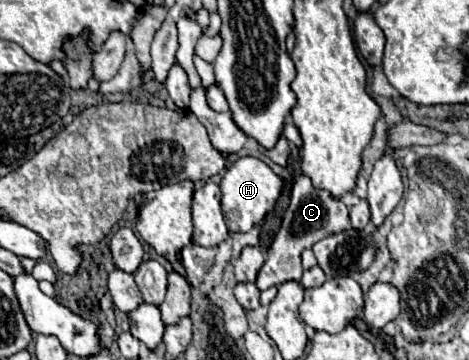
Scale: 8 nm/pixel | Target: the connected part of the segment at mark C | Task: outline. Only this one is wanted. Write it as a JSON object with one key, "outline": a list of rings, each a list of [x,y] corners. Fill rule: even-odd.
{"outline":[[[299,174],[293,184],[291,204],[283,216],[281,228],[279,228],[273,244],[269,246],[265,264],[261,266],[261,270],[257,274],[257,288],[267,290],[267,288],[279,286],[287,280],[301,280],[301,272],[303,272],[301,252],[305,250],[305,246],[313,246],[321,238],[343,232],[347,228],[347,216],[349,216],[347,208],[341,200],[333,198],[325,190],[315,190],[311,180],[305,174]]]}

